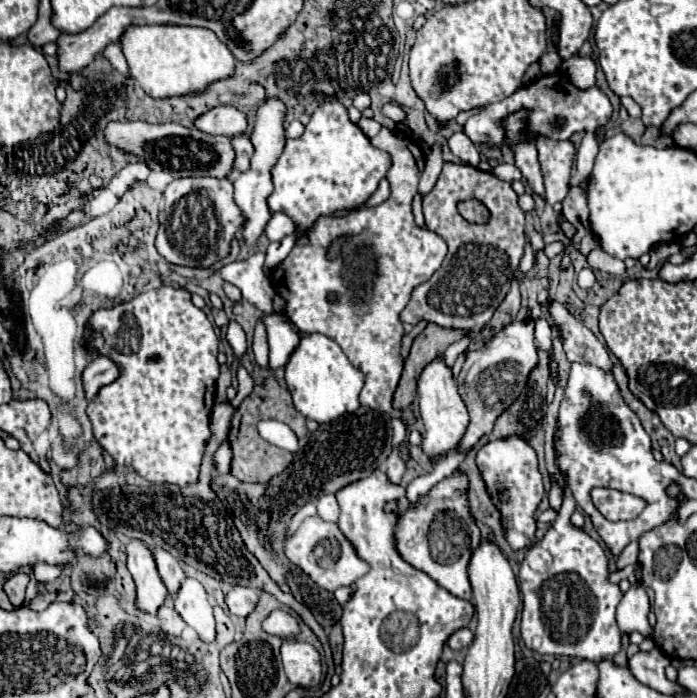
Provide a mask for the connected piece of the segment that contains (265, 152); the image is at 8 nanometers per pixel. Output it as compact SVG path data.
M264 100L264 104L256 110L256 122L254 122L254 130L250 134L250 142L254 146L254 154L250 158L250 168L246 172L242 172L236 180L234 180L234 200L240 206L240 210L244 212L244 230L242 230L242 238L248 244L256 244L258 236L262 234L266 222L270 220L270 210L268 210L268 196L272 192L272 174L270 170L274 168L274 164L278 162L278 156L282 154L282 148L286 144L286 136L284 136L284 118L286 118L286 104L282 104L282 100Z

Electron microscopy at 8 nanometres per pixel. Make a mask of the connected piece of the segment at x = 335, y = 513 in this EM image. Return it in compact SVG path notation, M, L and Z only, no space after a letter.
M326 494L322 496L318 502L318 516L326 522L336 522L338 516L340 516L340 508L338 508L338 502L336 502L336 496L334 494Z

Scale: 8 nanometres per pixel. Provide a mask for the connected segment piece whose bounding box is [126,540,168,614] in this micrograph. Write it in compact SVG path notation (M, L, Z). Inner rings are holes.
M130 540L126 552L128 552L128 570L138 588L136 604L142 612L156 614L158 608L164 604L168 590L156 570L152 550L142 540Z

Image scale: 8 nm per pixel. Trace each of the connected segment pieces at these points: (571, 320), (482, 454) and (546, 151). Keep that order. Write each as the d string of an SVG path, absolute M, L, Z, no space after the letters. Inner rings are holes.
M552 300L546 304L548 314L556 328L562 328L564 338L564 350L570 362L584 362L594 364L604 370L612 370L612 362L608 358L608 350L604 344L598 342L598 338L580 322L576 320L560 302Z
M522 438L492 440L486 446L482 446L482 450L478 452L476 464L486 480L488 492L490 492L496 508L502 512L506 538L508 538L512 550L522 550L522 548L532 546L534 534L536 534L534 512L544 496L544 484L542 484L542 476L538 472L536 452Z
M538 138L536 148L546 184L546 200L548 204L562 202L570 190L570 168L574 158L574 146L568 140L554 142L548 138Z

